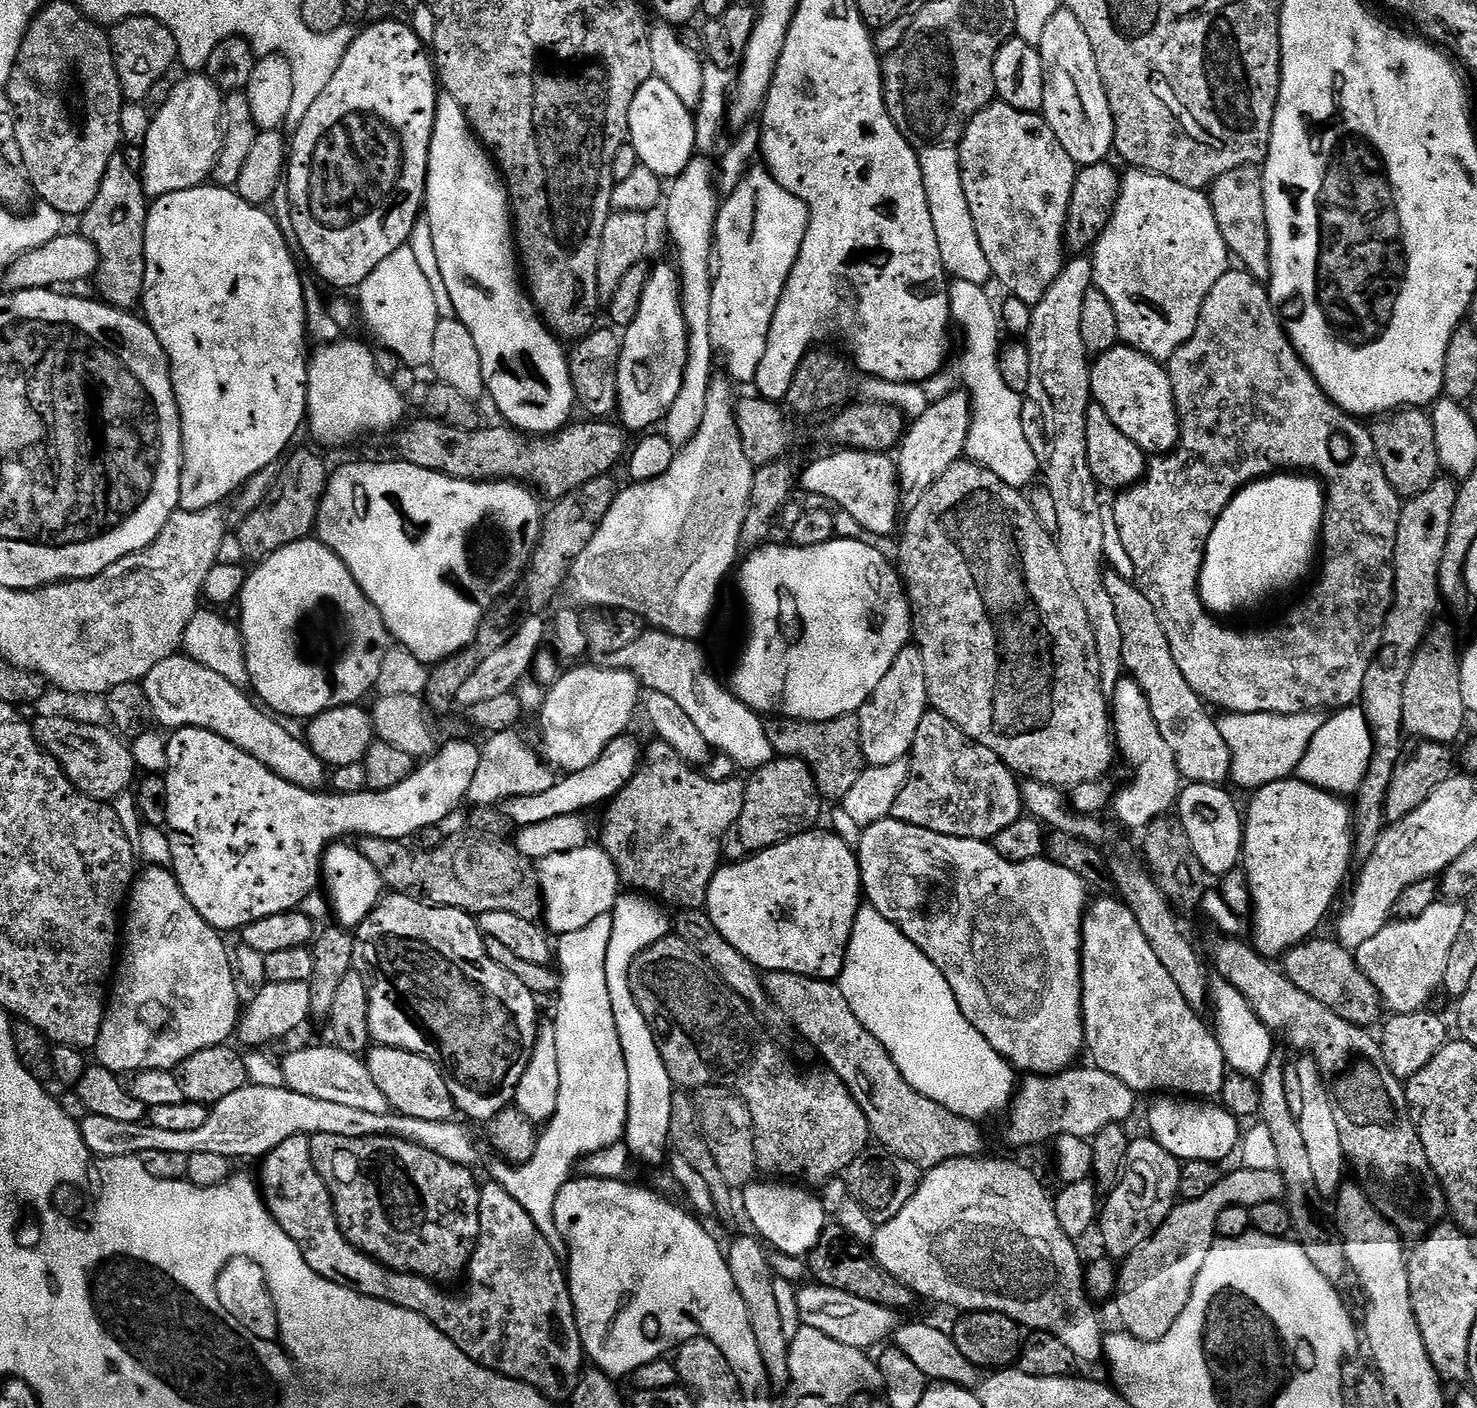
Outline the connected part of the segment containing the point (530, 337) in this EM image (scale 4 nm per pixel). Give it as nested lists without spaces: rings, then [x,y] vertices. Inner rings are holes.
[[[447,94],[436,97],[434,134],[428,159],[426,220],[427,216],[436,268],[444,279],[444,288],[452,303],[451,311],[470,330],[470,334],[474,334],[474,346],[478,346],[485,393],[489,397],[492,395],[497,410],[508,419],[505,421],[511,427],[536,436],[559,432],[573,419],[572,408],[577,407],[568,358],[565,349],[560,349],[559,342],[548,333],[549,325],[542,319],[538,308],[531,304],[533,301],[522,283],[518,271],[518,249],[514,243],[514,221],[510,215],[505,181],[492,157],[488,155],[488,149],[468,127],[462,106],[458,106],[458,102],[454,102],[454,98]]]

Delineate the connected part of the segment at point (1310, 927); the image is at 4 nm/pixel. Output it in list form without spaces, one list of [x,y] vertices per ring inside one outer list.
[[[1289,778],[1270,782],[1255,789],[1248,812],[1243,817],[1244,847],[1242,849],[1242,871],[1248,878],[1252,895],[1251,943],[1265,958],[1283,957],[1288,949],[1303,944],[1313,935],[1312,932],[1324,920],[1324,915],[1332,908],[1348,866],[1354,862],[1354,837],[1352,835],[1353,809],[1348,808],[1343,799],[1335,792],[1315,788],[1299,778]]]

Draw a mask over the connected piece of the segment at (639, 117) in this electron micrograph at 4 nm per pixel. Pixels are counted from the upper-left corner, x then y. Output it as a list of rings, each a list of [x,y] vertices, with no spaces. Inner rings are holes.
[[[655,78],[646,81],[634,95],[629,112],[628,139],[638,154],[641,165],[662,178],[675,178],[686,170],[697,151],[695,142],[696,121],[693,113],[666,86],[664,80]]]

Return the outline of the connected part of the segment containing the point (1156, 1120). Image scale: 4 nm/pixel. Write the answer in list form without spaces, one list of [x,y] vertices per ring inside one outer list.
[[[1160,1094],[1149,1103],[1148,1108],[1151,1139],[1158,1141],[1171,1156],[1181,1162],[1223,1162],[1231,1152],[1233,1155],[1237,1151],[1242,1139],[1241,1121],[1216,1102],[1185,1098],[1180,1094]]]

